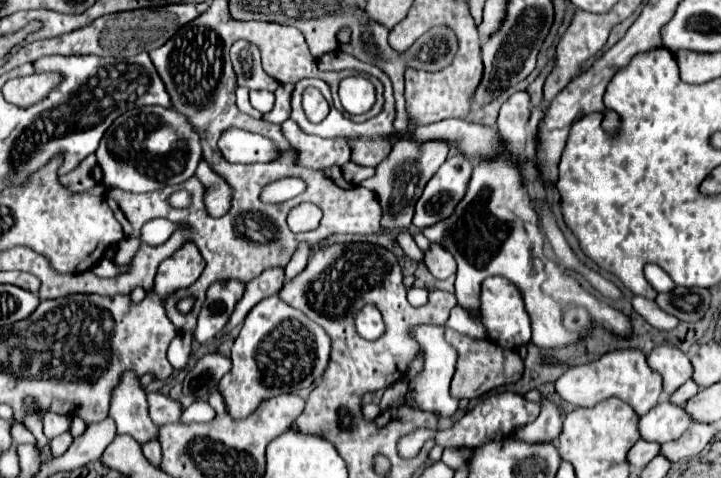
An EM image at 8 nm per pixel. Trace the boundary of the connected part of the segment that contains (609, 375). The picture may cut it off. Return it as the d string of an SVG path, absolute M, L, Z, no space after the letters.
M623 348L607 352L595 362L569 368L555 382L555 390L563 400L571 402L573 406L585 406L585 408L615 396L627 402L639 416L643 416L659 402L659 394L663 392L663 380L659 378L659 374L655 374L655 370L647 366L647 358L639 348Z

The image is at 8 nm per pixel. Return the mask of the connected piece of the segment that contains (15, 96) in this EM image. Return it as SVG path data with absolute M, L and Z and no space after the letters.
M59 72L15 78L3 86L3 96L11 104L15 104L19 108L27 108L27 106L33 106L35 102L39 102L39 98L45 98L53 90L51 82L61 82L61 80L63 80L63 76Z

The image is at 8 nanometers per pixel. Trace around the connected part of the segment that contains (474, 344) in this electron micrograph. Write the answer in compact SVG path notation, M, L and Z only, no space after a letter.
M445 328L445 338L459 352L457 370L455 370L455 376L451 380L451 396L457 398L457 400L461 400L461 398L467 398L467 400L479 398L481 394L497 388L497 386L517 382L523 374L523 360L513 350L495 346L495 342L491 342L487 338L471 338L471 336L459 334L451 328Z

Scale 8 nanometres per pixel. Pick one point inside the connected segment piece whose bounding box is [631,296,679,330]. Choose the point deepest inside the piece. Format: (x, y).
(648, 309)

